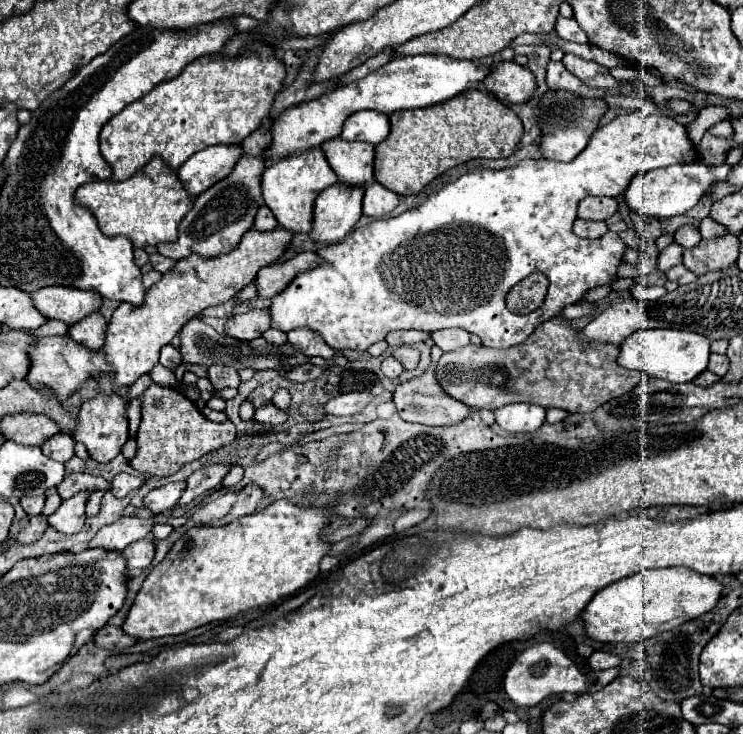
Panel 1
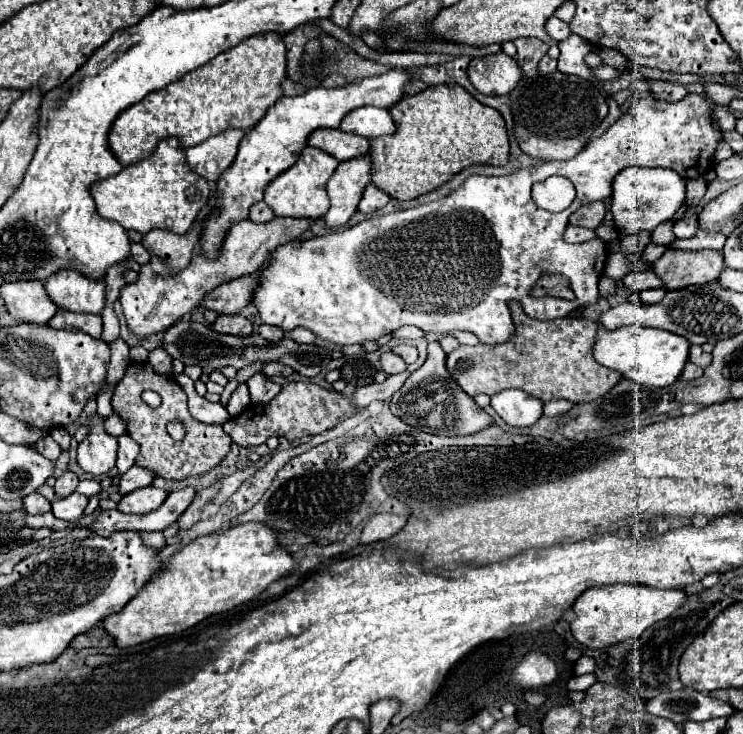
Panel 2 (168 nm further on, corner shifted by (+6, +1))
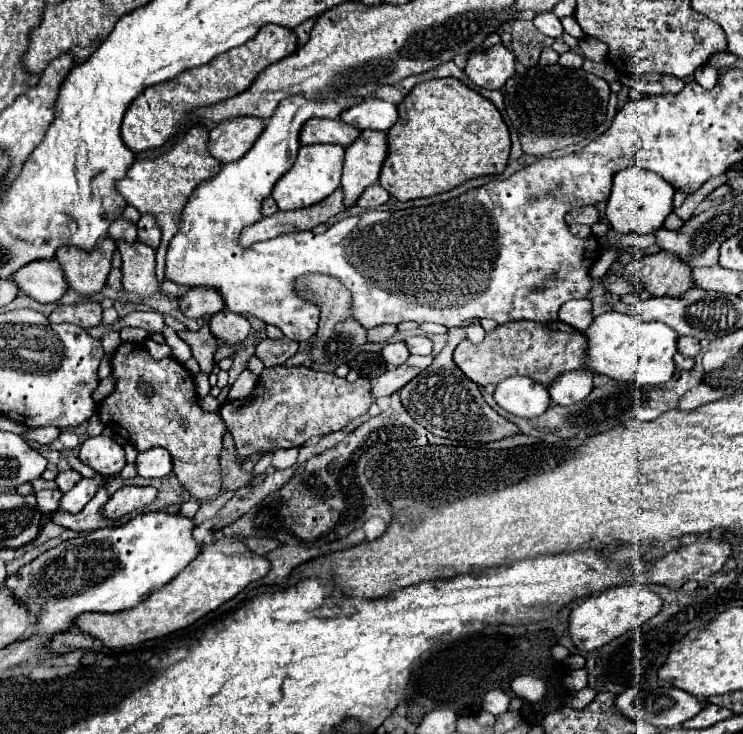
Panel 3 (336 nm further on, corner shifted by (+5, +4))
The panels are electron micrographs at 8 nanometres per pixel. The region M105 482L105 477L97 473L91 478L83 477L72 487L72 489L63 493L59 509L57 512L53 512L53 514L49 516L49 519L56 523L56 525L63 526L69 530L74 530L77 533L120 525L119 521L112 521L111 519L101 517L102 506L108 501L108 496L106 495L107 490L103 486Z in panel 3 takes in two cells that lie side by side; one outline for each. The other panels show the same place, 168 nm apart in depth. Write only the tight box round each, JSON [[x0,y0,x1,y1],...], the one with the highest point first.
[[59,473,105,514],[49,486,120,533]]

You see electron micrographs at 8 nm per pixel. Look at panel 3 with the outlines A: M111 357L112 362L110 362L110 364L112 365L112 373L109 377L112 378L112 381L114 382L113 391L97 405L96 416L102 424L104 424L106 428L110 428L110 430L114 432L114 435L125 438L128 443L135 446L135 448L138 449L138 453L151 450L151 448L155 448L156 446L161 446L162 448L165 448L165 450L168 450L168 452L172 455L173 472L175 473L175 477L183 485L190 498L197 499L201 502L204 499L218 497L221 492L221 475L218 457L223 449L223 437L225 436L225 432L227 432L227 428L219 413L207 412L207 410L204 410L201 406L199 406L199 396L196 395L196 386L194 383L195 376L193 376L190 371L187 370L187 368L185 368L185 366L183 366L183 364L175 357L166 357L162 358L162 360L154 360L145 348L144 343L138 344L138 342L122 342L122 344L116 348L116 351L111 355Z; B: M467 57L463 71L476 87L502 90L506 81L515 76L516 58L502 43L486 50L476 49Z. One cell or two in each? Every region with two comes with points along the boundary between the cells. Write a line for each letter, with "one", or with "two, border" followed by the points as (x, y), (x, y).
A: one
B: one

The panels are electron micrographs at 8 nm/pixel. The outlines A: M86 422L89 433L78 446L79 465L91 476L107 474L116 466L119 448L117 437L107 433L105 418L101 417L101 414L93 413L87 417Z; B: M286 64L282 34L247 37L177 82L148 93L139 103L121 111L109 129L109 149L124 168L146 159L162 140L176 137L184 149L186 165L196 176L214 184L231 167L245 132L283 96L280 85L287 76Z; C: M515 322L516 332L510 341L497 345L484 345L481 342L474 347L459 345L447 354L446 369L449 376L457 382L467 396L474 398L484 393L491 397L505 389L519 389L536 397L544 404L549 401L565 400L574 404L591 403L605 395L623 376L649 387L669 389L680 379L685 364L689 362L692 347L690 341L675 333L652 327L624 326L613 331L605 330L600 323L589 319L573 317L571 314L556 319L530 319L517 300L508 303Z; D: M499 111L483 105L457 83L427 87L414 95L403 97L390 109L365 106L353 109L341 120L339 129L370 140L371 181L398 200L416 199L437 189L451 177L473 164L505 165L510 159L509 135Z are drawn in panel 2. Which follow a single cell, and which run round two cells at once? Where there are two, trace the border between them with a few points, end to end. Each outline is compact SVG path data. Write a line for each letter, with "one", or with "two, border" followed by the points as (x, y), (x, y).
A: one
B: two, border (245, 131), (240, 128), (228, 128), (206, 138), (199, 144), (184, 149)
C: two, border (599, 325), (592, 350), (593, 356), (604, 366), (618, 370), (624, 375)
D: two, border (388, 109), (389, 115), (392, 118), (393, 131), (389, 134), (376, 136), (370, 140)

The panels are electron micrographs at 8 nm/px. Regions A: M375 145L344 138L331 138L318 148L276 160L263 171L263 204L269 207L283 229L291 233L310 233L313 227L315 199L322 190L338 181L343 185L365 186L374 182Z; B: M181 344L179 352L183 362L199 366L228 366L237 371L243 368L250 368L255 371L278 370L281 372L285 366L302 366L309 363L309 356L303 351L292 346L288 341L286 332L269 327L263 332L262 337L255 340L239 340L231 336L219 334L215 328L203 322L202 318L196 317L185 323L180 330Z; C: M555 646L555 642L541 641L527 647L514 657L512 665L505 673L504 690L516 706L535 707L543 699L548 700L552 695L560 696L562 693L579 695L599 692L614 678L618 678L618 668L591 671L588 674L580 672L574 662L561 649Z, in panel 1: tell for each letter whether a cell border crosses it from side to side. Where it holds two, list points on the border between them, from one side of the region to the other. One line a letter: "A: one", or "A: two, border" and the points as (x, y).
A: two, border (320, 146), (328, 163), (338, 180)
B: two, border (261, 337), (277, 345), (288, 341)
C: one

